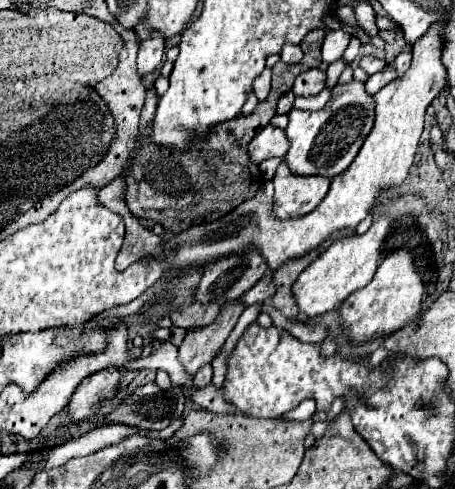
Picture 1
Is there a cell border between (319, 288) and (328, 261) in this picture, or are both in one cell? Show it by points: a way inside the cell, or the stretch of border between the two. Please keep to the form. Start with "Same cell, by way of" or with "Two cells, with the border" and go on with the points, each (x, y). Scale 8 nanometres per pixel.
Same cell, by way of (320, 281)

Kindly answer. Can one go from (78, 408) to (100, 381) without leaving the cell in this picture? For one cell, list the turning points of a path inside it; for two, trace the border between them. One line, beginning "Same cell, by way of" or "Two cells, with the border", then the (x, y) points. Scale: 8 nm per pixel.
Same cell, by way of (88, 395)

